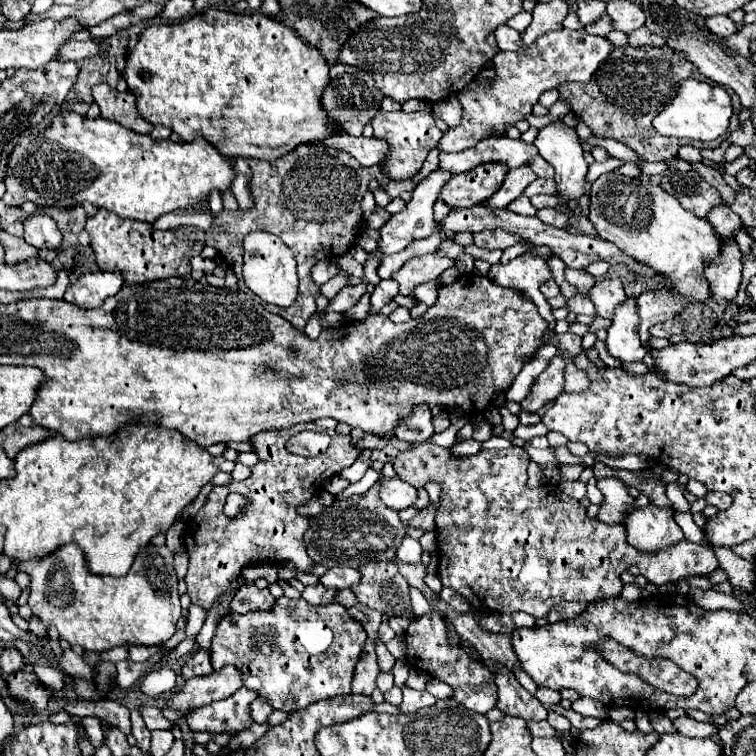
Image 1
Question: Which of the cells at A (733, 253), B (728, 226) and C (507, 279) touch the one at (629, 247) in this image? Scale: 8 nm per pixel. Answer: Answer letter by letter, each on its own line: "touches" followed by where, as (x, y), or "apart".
A: touches (711, 259)
B: touches (712, 227)
C: apart

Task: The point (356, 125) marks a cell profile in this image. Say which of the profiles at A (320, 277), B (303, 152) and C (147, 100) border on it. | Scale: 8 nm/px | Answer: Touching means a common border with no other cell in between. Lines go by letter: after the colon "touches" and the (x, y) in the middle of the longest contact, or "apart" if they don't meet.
A: apart
B: apart
C: touches (320, 101)

